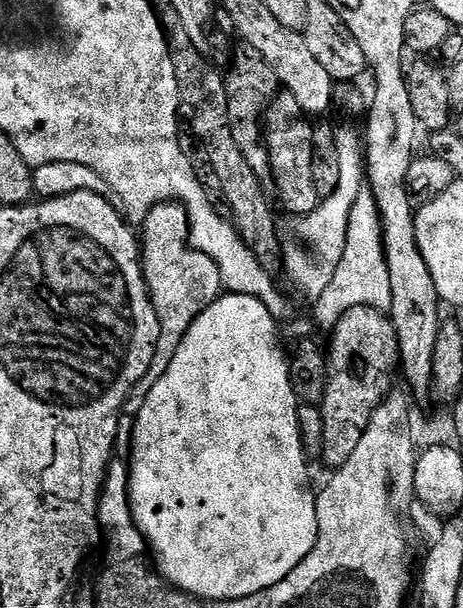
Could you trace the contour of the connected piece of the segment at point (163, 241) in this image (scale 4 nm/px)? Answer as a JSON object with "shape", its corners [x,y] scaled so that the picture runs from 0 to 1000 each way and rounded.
{"shape":[[[363,331],[341,334],[305,368],[305,431],[309,434],[309,461],[317,465],[317,485],[326,490],[330,508],[343,530],[339,574],[330,581],[330,595],[296,633],[274,648],[266,661],[263,681],[289,686],[305,679],[313,666],[313,653],[322,653],[330,633],[356,620],[356,607],[365,607],[365,594],[374,594],[374,581],[391,567],[400,548],[460,502],[484,477],[477,442],[443,416],[423,413],[408,398],[408,363],[404,347],[393,334]]]}

